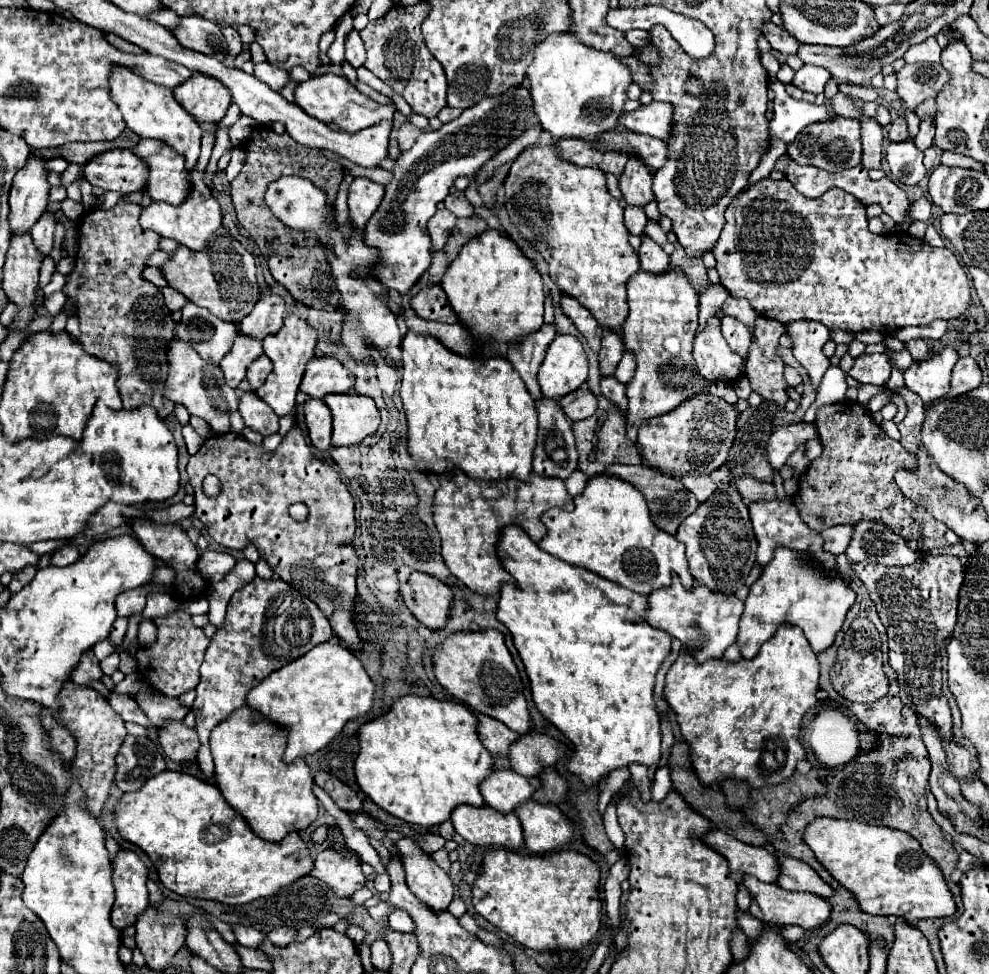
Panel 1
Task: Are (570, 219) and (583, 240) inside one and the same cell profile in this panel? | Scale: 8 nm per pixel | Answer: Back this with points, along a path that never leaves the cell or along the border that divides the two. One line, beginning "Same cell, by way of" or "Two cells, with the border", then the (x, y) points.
Same cell, by way of (570, 232)

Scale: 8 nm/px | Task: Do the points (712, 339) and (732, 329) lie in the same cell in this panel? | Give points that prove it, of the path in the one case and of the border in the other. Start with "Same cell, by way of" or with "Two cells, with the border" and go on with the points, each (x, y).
Two cells, with the border (721, 316), (721, 329), (723, 337), (727, 340), (729, 347), (736, 354), (739, 354), (740, 358), (743, 358), (745, 360)

